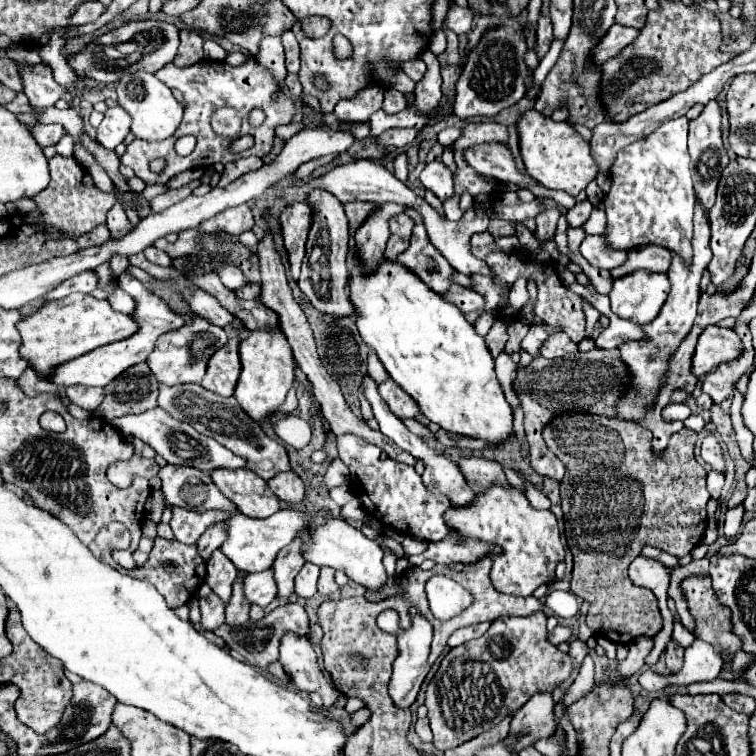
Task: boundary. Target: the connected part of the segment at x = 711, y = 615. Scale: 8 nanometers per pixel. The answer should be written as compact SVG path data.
M690 575L690 577L686 577L680 585L682 585L682 591L684 591L684 595L686 595L688 609L690 609L692 617L694 617L694 621L696 621L696 629L694 629L696 639L710 643L718 655L724 653L724 651L728 651L728 653L742 651L742 639L734 633L730 609L720 603L716 591L712 589L712 579L710 579L710 575Z

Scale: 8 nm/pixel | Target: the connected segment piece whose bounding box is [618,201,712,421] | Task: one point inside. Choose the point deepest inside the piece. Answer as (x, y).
(647, 360)

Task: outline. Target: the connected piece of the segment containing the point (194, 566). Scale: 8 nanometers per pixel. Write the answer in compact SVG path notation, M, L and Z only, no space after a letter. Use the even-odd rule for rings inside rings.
M156 537L156 543L154 543L154 547L150 551L148 561L142 567L134 569L134 577L150 581L164 595L168 607L176 609L176 607L188 603L196 595L196 589L200 587L200 583L204 583L204 579L206 579L206 563L202 561L202 555L198 553L198 545L186 545L186 543L180 543L180 541L166 541L162 537ZM166 561L174 563L178 569L172 571L172 573L166 573L164 571Z

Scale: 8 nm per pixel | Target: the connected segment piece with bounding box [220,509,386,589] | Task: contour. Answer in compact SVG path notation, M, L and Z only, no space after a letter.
M280 509L266 519L252 519L242 513L228 519L228 537L220 547L228 559L246 573L266 571L274 563L276 555L282 547L290 545L296 535L302 539L302 557L314 565L328 565L334 569L342 569L352 581L364 585L366 589L378 589L386 583L386 571L382 567L384 551L376 541L370 541L362 535L362 531L354 529L342 519L332 517L328 509L320 509L314 513L302 509Z

